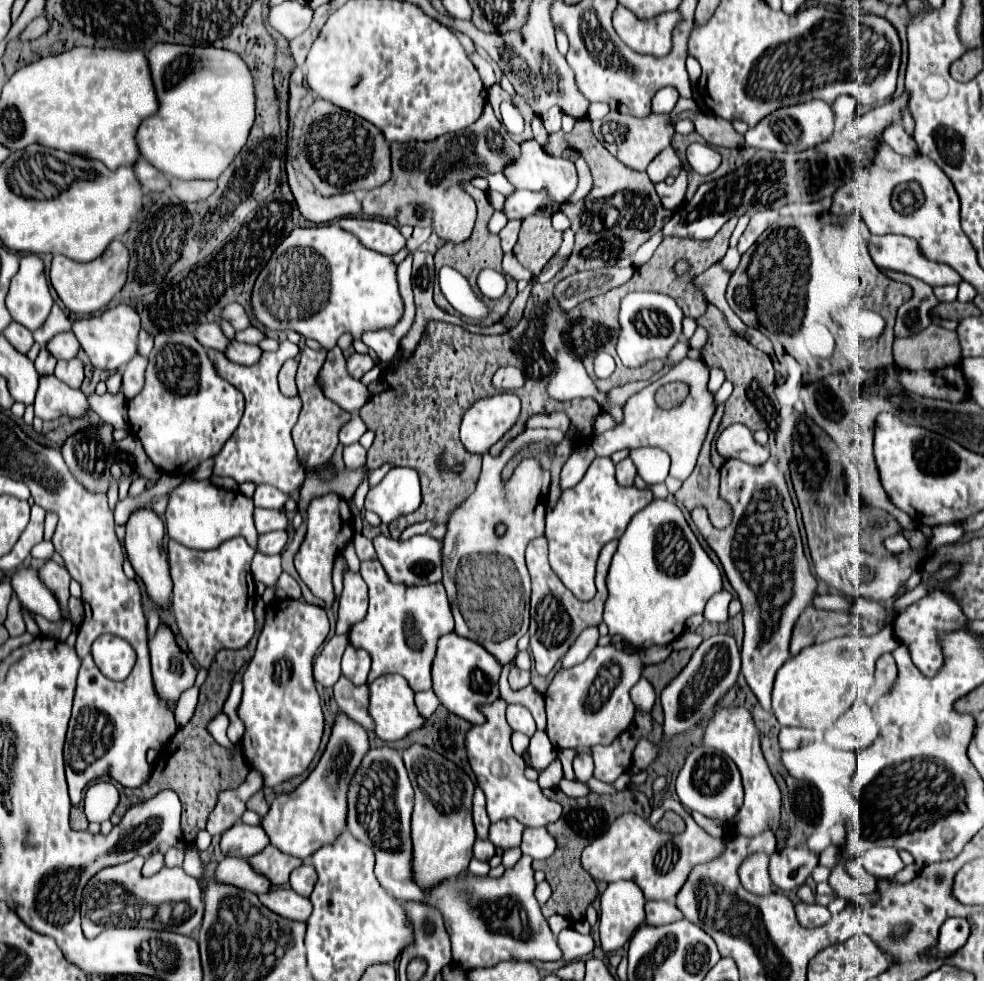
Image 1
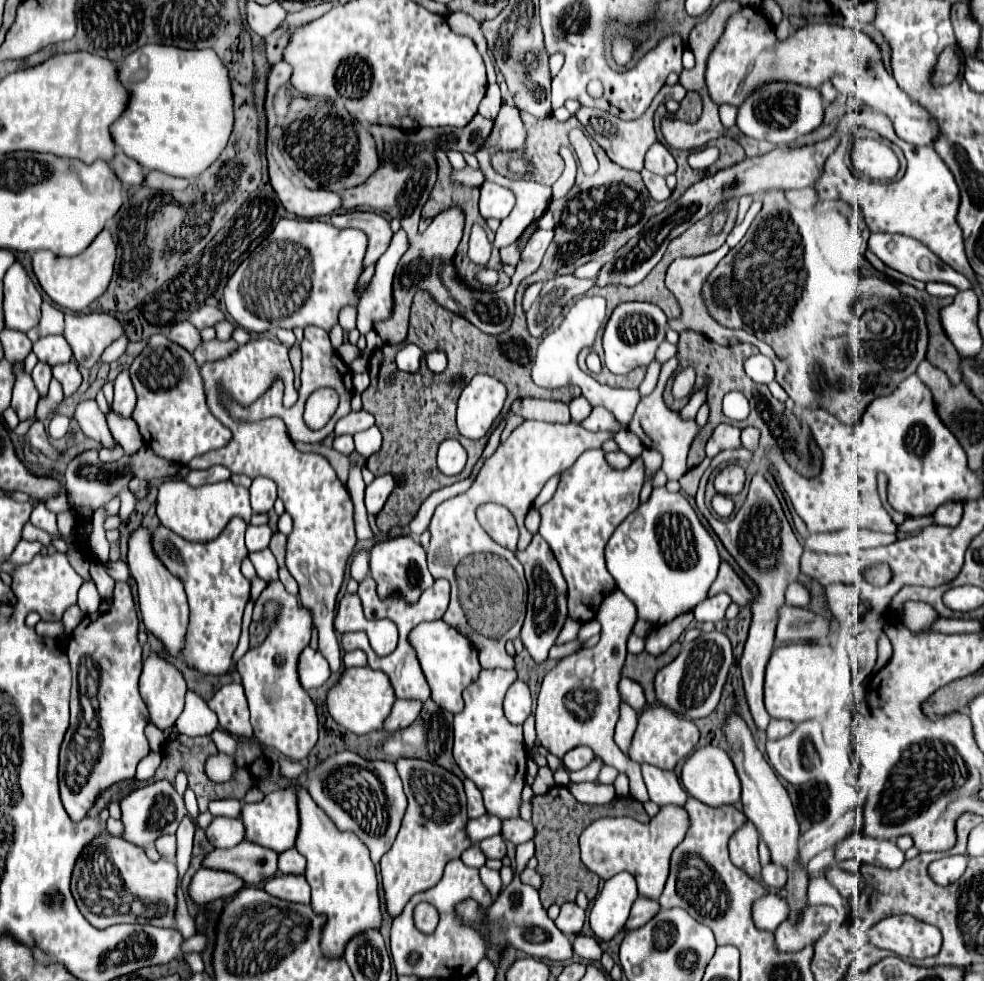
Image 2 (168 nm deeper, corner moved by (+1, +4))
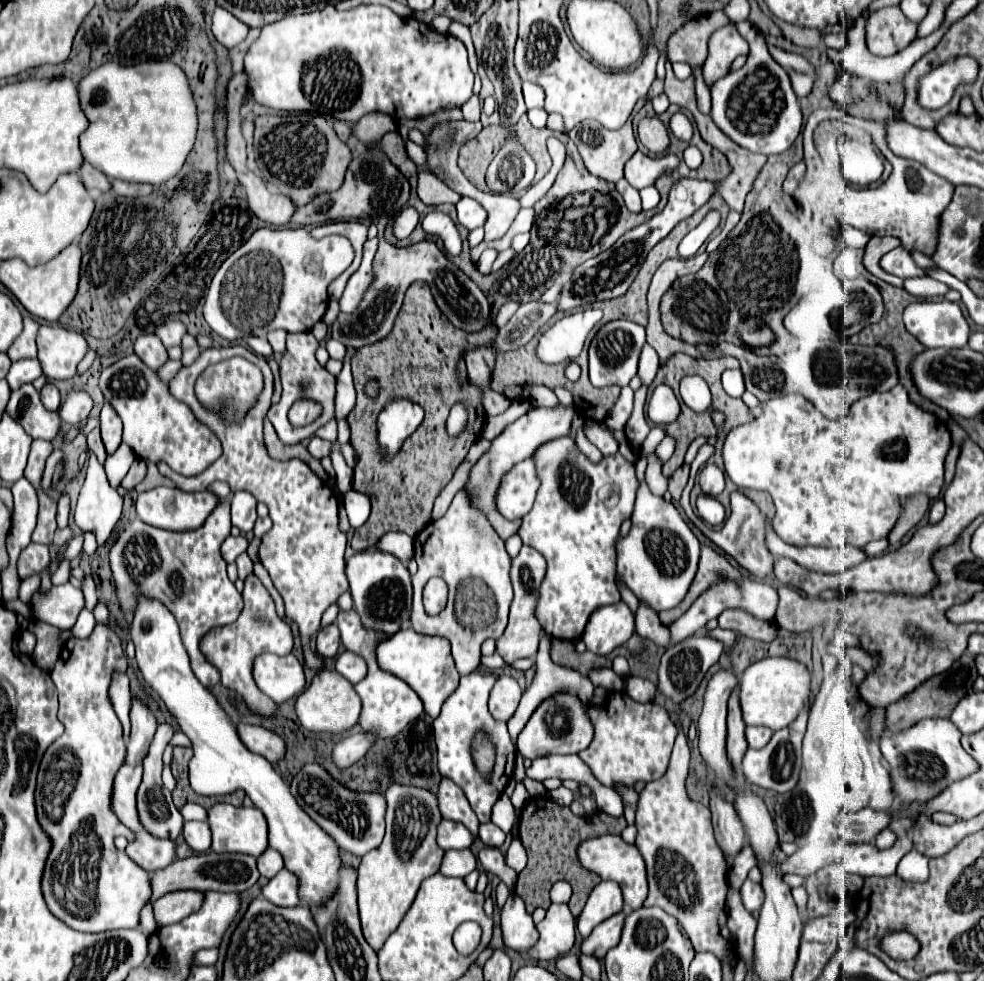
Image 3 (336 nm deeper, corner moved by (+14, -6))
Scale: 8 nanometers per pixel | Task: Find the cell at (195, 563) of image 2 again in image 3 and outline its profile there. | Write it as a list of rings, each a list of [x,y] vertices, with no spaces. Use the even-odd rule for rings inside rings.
[[[221,498],[213,514],[197,530],[169,532],[153,528],[141,520],[133,520],[115,540],[109,550],[111,570],[115,580],[115,594],[119,608],[125,616],[137,608],[137,598],[159,598],[175,616],[183,646],[191,658],[191,670],[205,688],[213,688],[219,682],[219,672],[211,666],[199,650],[203,634],[215,626],[233,622],[243,606],[241,594],[227,578],[227,562],[221,558],[221,542],[229,536],[229,498]]]

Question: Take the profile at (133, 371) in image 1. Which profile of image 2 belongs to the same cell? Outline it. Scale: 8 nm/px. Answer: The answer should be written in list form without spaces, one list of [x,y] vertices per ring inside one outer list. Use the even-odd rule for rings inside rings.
[[[128,370],[120,372],[118,378],[114,380],[114,410],[122,416],[130,416],[134,406],[136,406],[136,392],[134,386],[130,384],[130,374]]]

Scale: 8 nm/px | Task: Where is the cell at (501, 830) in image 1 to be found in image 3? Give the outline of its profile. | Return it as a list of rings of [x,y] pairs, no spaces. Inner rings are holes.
[[[441,820],[437,826],[437,844],[443,850],[449,850],[449,848],[461,850],[473,844],[473,836],[463,824],[453,822],[453,820]]]

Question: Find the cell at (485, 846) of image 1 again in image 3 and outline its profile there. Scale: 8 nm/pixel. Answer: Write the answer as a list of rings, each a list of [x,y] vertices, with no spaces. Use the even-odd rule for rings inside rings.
[[[485,846],[485,848],[479,852],[479,862],[483,864],[485,872],[491,872],[491,874],[499,876],[499,878],[509,886],[509,890],[513,890],[515,880],[517,880],[517,872],[511,870],[511,868],[505,864],[505,856],[503,856],[497,848]]]

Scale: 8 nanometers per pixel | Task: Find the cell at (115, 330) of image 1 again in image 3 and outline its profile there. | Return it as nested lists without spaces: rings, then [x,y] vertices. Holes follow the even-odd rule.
[[[43,324],[37,334],[37,360],[49,380],[71,380],[87,348],[83,334],[59,324]]]

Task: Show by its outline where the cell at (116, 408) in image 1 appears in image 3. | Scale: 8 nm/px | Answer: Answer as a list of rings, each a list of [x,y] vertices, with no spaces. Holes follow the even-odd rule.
[[[121,444],[121,448],[107,458],[107,462],[105,462],[105,472],[107,472],[109,482],[111,482],[115,488],[121,484],[121,480],[123,480],[125,474],[129,472],[129,468],[131,468],[131,464],[133,464],[135,458],[137,458],[137,456],[133,454],[133,450],[131,450],[127,444]]]

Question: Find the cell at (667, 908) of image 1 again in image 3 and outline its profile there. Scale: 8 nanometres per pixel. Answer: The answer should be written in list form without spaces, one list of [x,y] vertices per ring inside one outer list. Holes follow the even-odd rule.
[[[619,912],[611,918],[607,918],[605,922],[601,922],[599,926],[595,926],[595,930],[589,934],[589,938],[583,938],[581,954],[591,954],[601,960],[609,948],[617,946],[619,938],[621,938],[621,930],[623,930],[623,920],[625,920],[625,912]]]

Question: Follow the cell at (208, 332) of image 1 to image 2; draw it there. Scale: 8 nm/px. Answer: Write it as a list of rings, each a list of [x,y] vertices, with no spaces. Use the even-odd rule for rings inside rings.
[[[188,320],[178,322],[178,324],[170,330],[168,338],[170,338],[170,340],[174,340],[176,344],[184,346],[184,348],[186,348],[186,350],[190,350],[190,352],[194,352],[194,348],[198,348],[198,344],[202,344],[200,330],[196,330],[196,328],[194,328],[194,324],[190,324]]]

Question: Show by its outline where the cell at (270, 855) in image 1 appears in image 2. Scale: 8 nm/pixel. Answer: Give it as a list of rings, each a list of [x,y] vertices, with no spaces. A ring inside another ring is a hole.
[[[240,842],[236,848],[230,848],[230,850],[214,850],[206,856],[204,860],[204,866],[206,868],[216,868],[216,870],[228,870],[228,872],[234,872],[236,876],[244,878],[246,884],[250,886],[258,886],[262,884],[264,880],[272,878],[276,872],[278,872],[278,854],[274,850],[268,850],[264,846],[258,846],[254,842]]]

